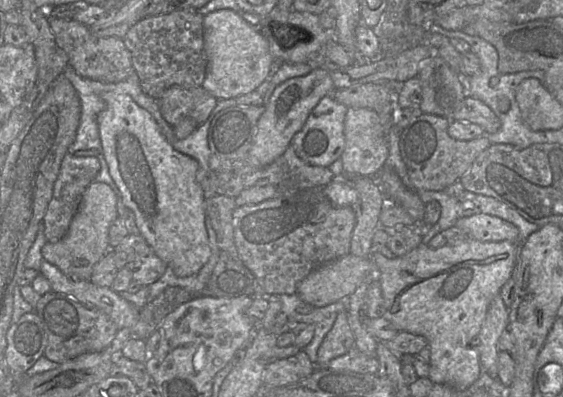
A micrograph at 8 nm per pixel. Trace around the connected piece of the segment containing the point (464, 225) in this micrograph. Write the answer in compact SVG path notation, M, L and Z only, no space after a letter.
M474 214L456 220L455 225L465 237L477 241L512 241L518 240L518 228L503 219L488 214Z

